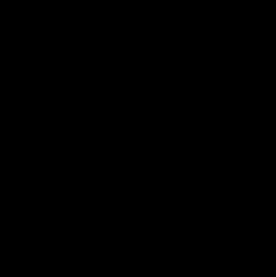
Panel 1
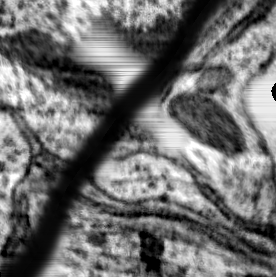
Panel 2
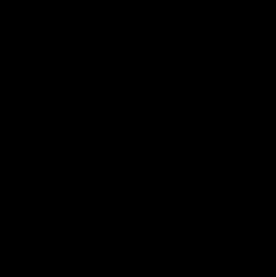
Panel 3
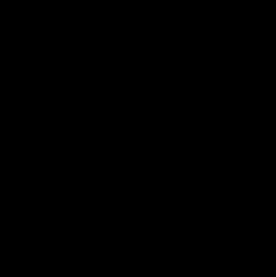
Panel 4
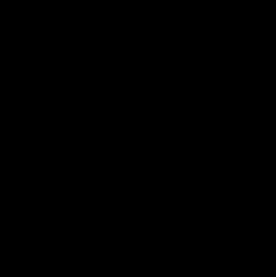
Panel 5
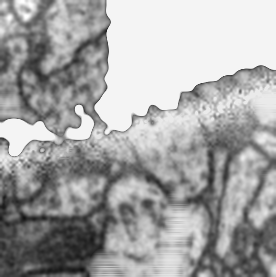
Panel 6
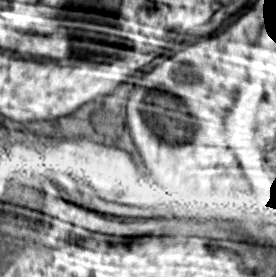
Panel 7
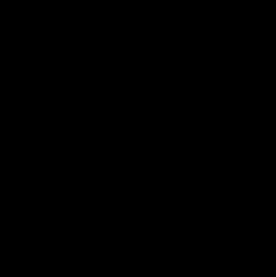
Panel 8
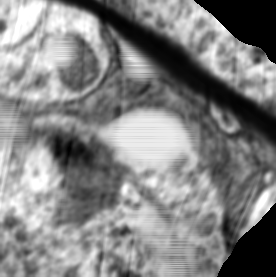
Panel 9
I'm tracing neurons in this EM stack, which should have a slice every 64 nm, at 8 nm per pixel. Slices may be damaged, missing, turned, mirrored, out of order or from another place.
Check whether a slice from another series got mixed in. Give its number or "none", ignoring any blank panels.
6

